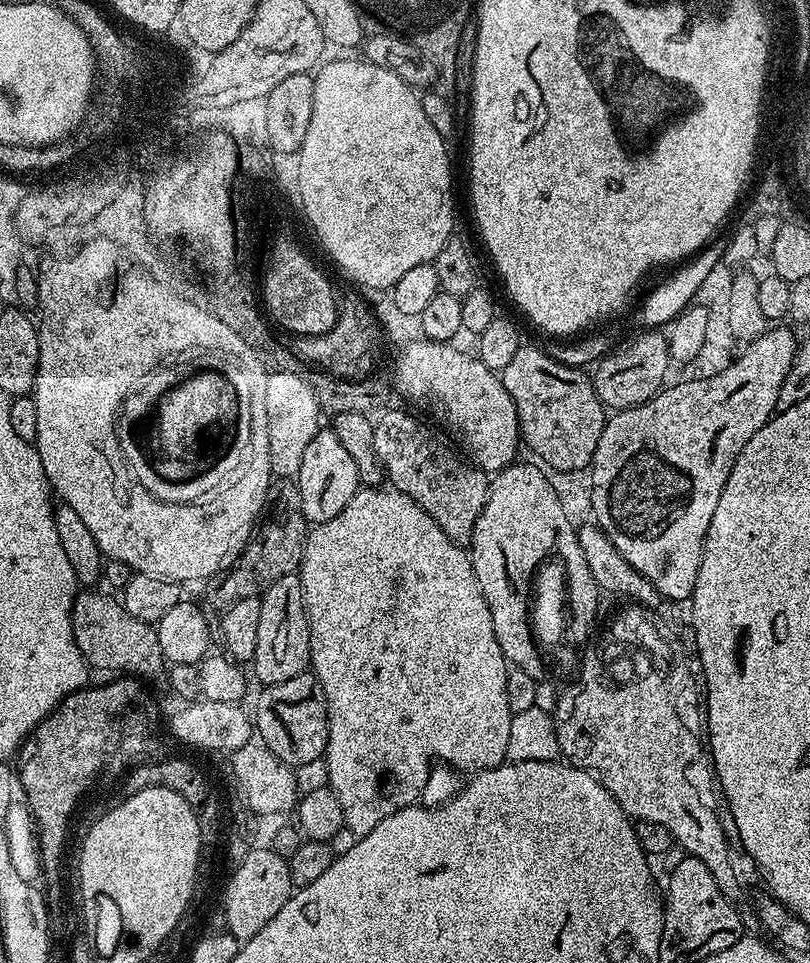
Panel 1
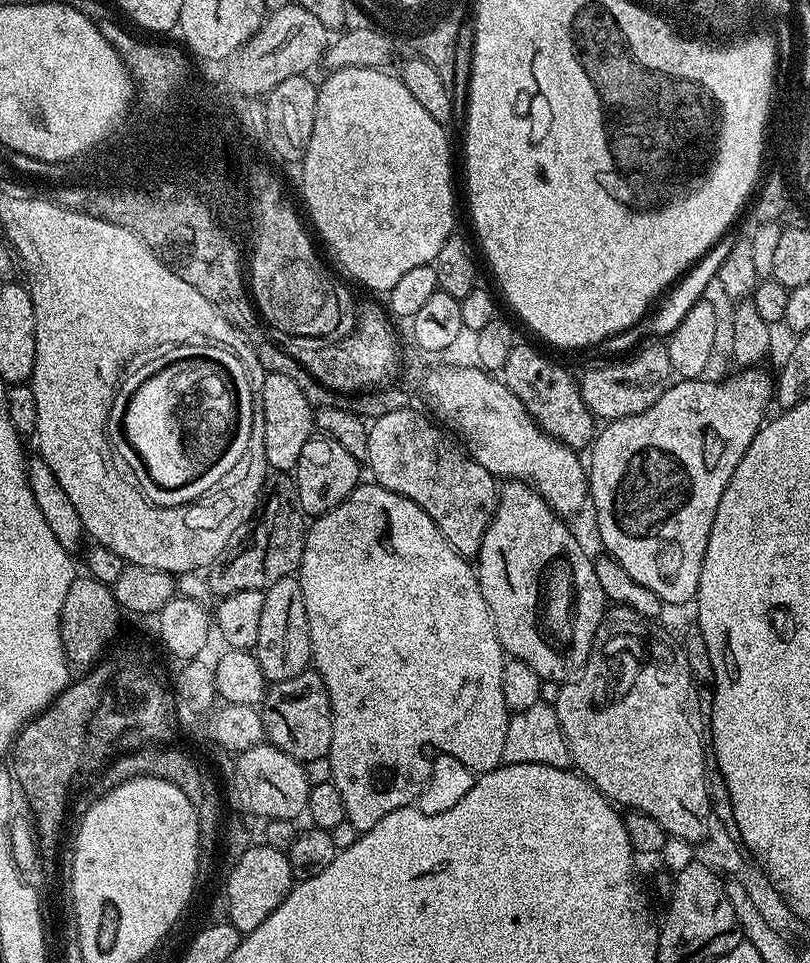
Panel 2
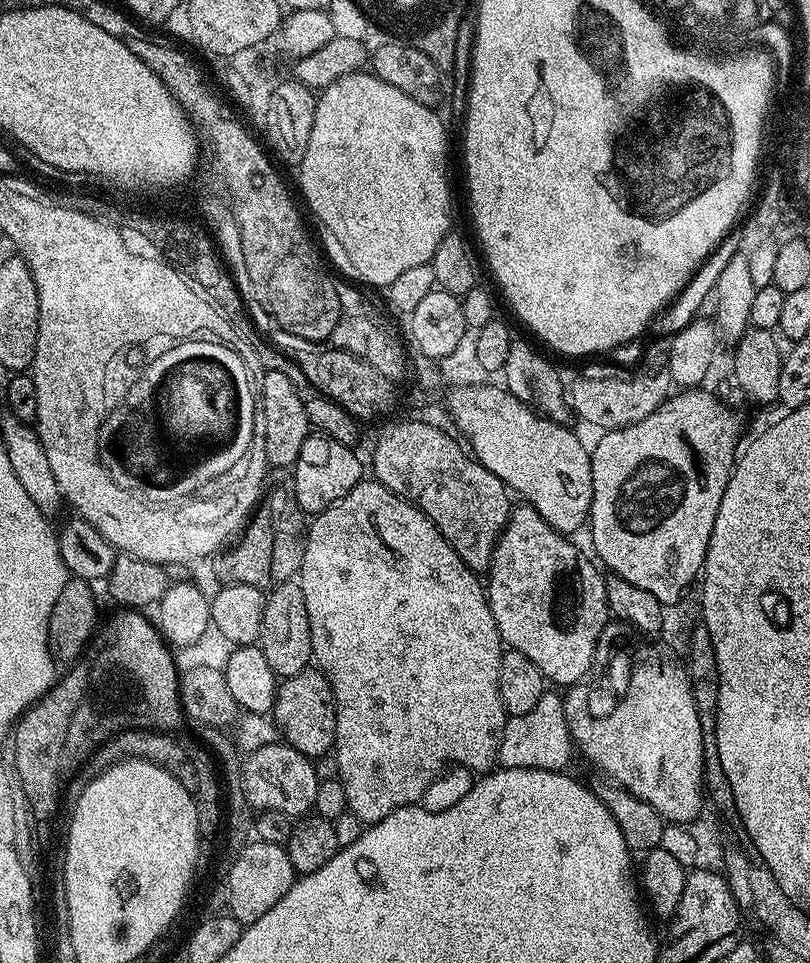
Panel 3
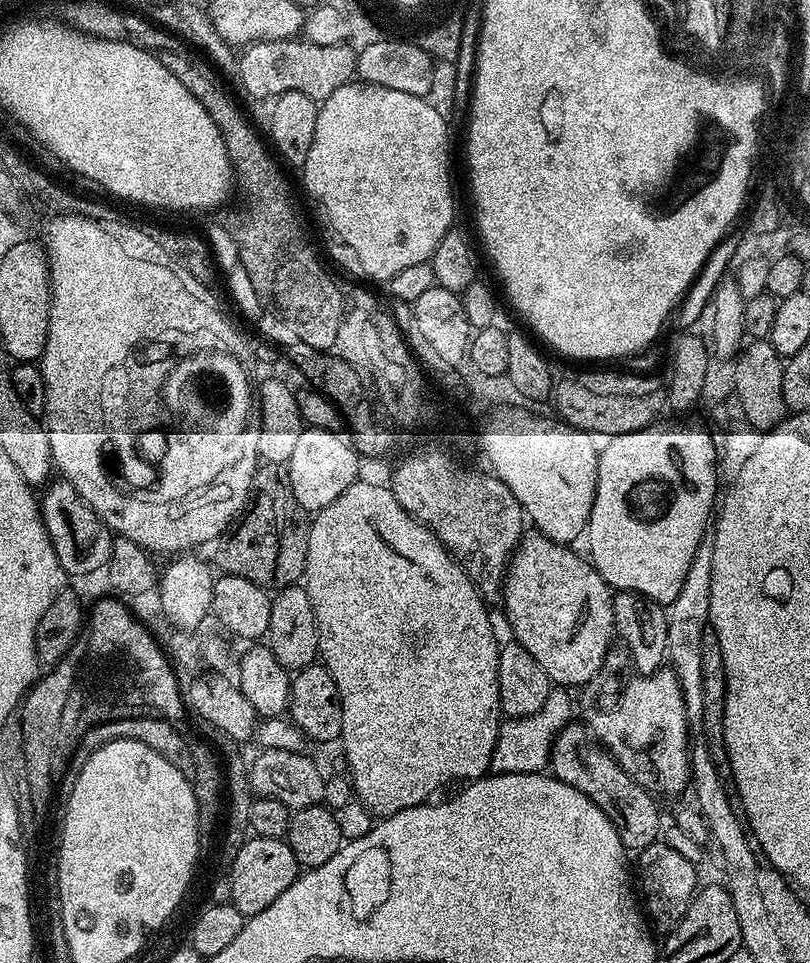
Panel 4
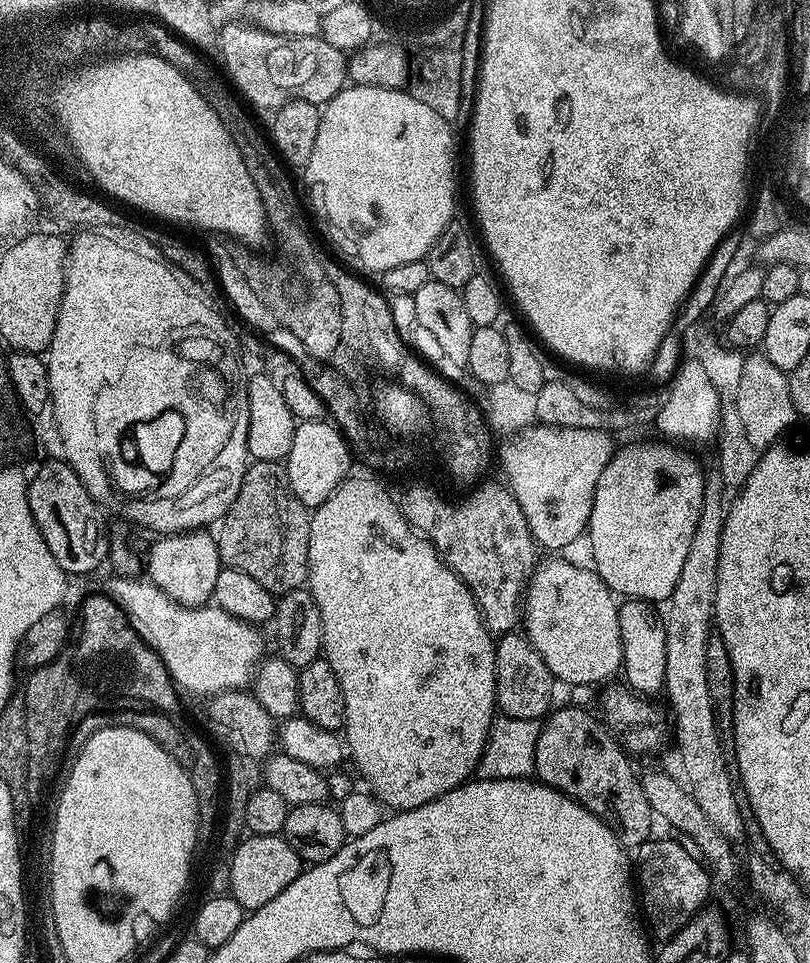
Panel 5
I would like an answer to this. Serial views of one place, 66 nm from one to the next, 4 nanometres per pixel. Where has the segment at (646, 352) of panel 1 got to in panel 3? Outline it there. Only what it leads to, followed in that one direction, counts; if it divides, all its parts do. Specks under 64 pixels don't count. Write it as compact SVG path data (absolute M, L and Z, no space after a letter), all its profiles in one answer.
M664 338L657 339L657 341L657 344L649 346L648 353L644 356L645 364L640 364L637 368L615 368L612 364L585 363L588 365L573 378L572 384L570 380L570 387L566 392L567 407L576 411L578 419L585 420L590 427L600 428L599 430L625 428L631 424L642 422L642 418L654 414L654 410L658 410L658 406L668 399L674 388L674 378L668 369L669 341Z

